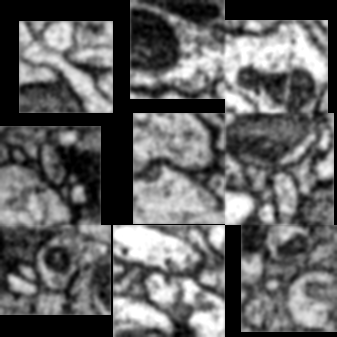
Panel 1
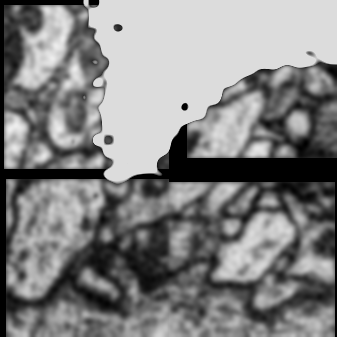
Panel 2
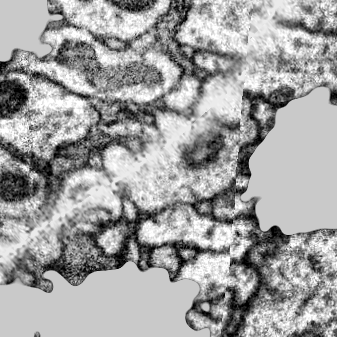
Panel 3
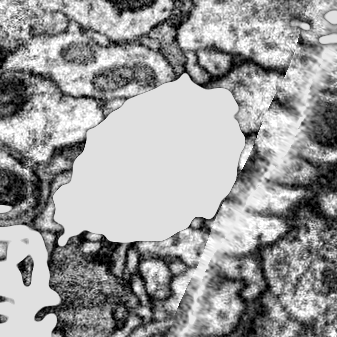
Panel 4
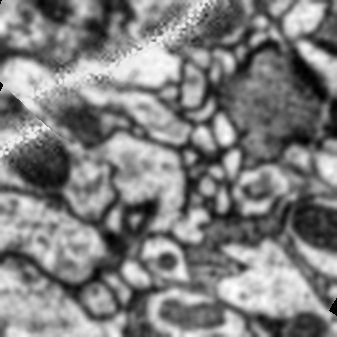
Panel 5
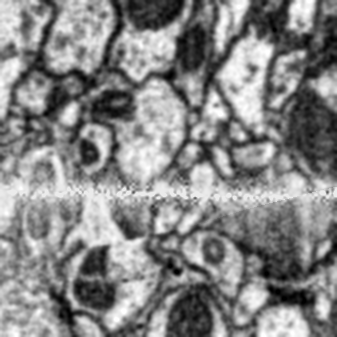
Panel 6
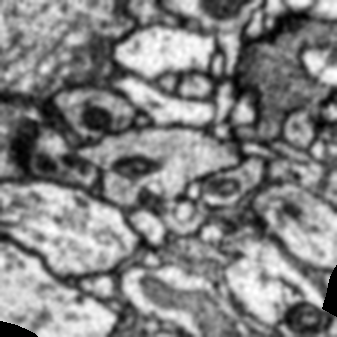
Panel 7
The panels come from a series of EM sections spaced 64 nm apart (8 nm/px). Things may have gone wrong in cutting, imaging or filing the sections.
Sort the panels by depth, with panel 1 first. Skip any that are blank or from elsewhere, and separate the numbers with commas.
1, 6, 5, 4, 3, 7, 2

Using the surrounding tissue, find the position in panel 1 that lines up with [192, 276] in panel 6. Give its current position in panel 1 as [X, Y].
[76, 283]

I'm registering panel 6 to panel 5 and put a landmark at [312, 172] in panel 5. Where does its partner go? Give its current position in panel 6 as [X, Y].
[241, 290]

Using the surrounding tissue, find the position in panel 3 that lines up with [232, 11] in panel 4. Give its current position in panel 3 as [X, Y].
[232, 10]

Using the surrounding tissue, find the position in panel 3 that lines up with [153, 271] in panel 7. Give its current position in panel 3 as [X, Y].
[159, 95]

